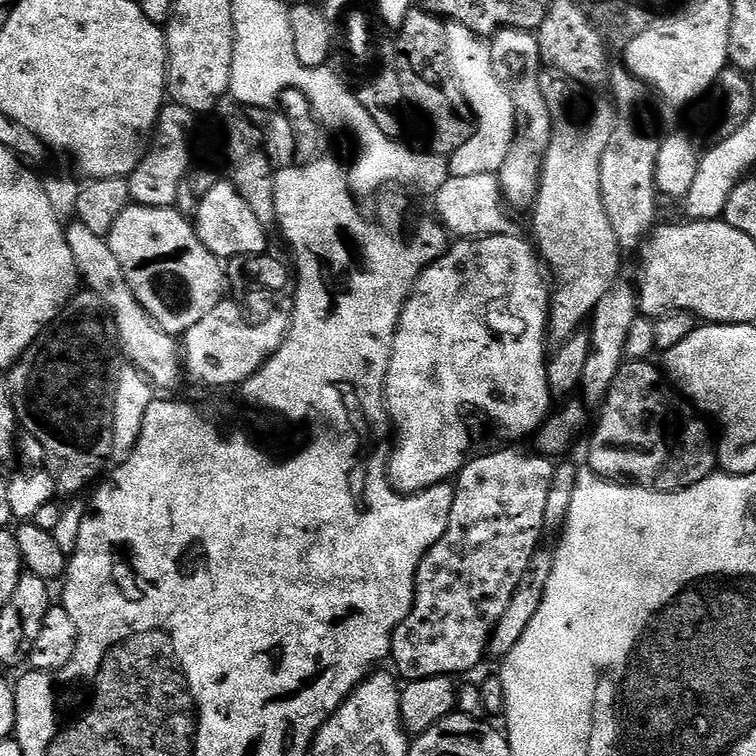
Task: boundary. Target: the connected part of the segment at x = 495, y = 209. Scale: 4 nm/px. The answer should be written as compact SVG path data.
M496 174L476 176L450 176L434 197L441 225L459 239L480 239L486 236L517 236L520 228L508 216L500 192L499 177Z

